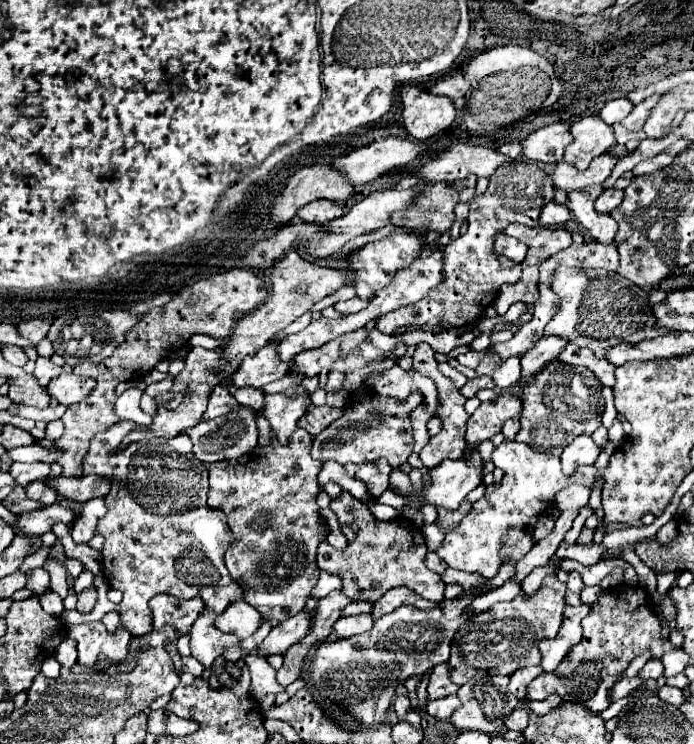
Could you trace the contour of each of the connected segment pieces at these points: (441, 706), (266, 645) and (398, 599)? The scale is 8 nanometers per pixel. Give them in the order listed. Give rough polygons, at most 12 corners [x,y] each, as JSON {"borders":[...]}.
{"borders":[[[456,695],[428,701],[426,713],[448,719],[460,707]],[[308,611],[276,625],[256,651],[284,653],[310,631]],[[408,587],[390,589],[374,603],[374,621],[402,607],[428,609],[436,603],[424,601]]]}

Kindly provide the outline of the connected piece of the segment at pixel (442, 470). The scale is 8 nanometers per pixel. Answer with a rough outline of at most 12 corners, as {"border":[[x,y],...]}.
{"border":[[482,459],[442,461],[422,479],[422,505],[458,509],[482,481]]}

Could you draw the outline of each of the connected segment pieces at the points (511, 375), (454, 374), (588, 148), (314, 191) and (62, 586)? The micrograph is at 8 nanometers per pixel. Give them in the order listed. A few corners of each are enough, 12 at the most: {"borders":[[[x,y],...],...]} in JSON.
{"borders":[[[488,351],[476,368],[500,389],[520,379],[520,357]],[[444,363],[446,377],[454,381],[458,389],[468,381],[464,373]],[[600,117],[570,127],[574,137],[564,161],[584,171],[614,143]],[[332,165],[296,171],[270,211],[286,223],[314,199],[346,201],[356,187]],[[48,559],[50,573],[50,589],[62,599],[68,595],[66,569]]]}

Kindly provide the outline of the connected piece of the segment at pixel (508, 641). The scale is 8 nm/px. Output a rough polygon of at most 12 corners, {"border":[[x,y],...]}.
{"border":[[566,583],[496,603],[458,631],[454,683],[540,665],[562,627]]}

